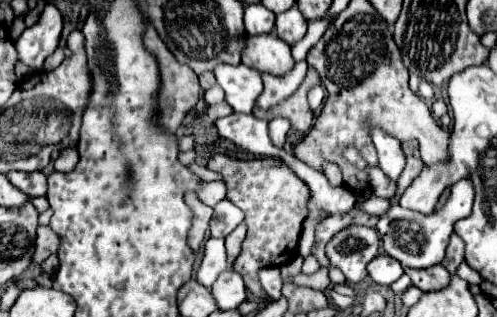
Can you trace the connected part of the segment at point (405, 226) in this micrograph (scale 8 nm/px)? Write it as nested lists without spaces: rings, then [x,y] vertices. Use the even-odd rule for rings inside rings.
[[[461,180],[451,186],[451,194],[445,200],[441,210],[435,210],[431,214],[413,212],[407,208],[401,208],[399,204],[391,206],[389,212],[385,212],[379,218],[377,232],[383,240],[383,248],[389,256],[401,262],[401,266],[409,268],[429,268],[433,264],[439,264],[445,256],[445,248],[449,244],[449,236],[453,234],[453,224],[465,216],[469,216],[473,204],[473,186],[471,180]],[[423,234],[423,238],[421,238]]]

